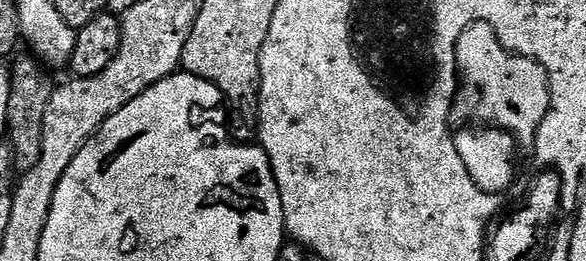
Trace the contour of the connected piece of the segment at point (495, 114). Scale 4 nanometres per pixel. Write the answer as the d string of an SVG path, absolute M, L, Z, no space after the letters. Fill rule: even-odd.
M475 24L461 38L459 62L465 86L457 100L453 122L459 122L465 116L481 116L489 120L483 124L487 126L487 132L489 128L500 126L507 130L513 128L525 144L531 144L531 140L537 138L539 128L544 128L544 124L547 124L551 104L549 84L541 68L539 55L519 42L495 42L487 26Z

